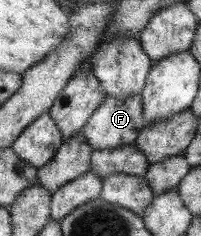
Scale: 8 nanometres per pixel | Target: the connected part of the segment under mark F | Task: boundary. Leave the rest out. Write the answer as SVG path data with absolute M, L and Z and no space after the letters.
M140 93L123 98L104 95L80 132L92 150L123 148L123 145L134 144L137 133L144 127L145 120L142 114Z

